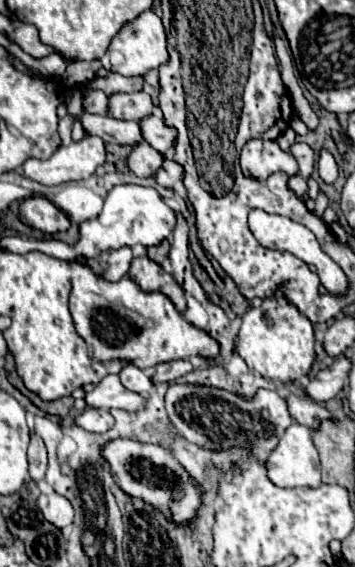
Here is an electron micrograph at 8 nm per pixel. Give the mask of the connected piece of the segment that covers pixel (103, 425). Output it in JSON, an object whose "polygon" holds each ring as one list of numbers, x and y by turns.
{"polygon":[[86,408,78,418,76,424,82,426,88,432,96,432,96,434,104,434,114,426,114,418,110,416,108,410,96,410,96,408]]}

